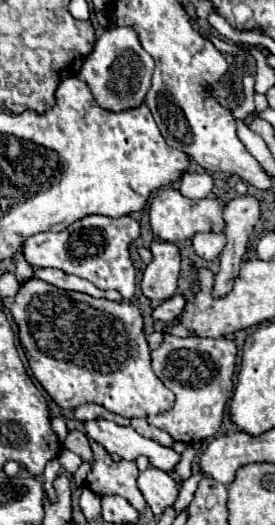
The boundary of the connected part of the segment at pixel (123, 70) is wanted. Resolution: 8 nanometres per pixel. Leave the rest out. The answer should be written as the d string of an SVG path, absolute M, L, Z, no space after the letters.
M109 27L95 43L91 55L85 59L77 77L85 81L95 95L97 103L109 111L125 111L143 103L153 75L155 61L141 47L135 27Z

